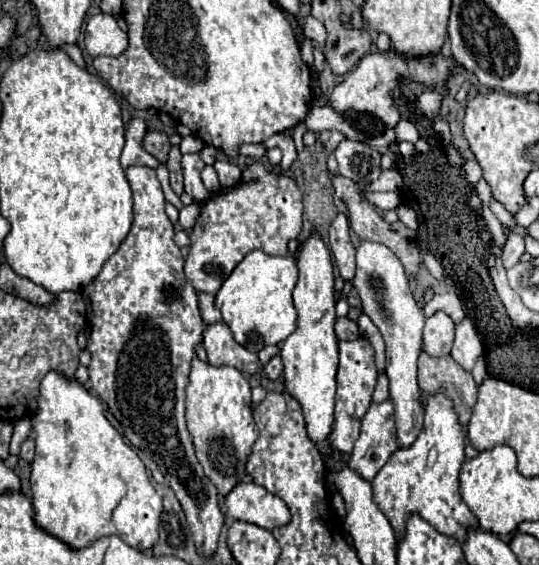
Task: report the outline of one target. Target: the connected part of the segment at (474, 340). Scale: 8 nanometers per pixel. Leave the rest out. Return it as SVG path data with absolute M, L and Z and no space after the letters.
M465 317L461 323L455 325L455 341L453 341L453 349L451 349L451 357L467 371L473 369L477 357L483 353L483 345L481 339L473 327L473 323L469 321L469 317Z

